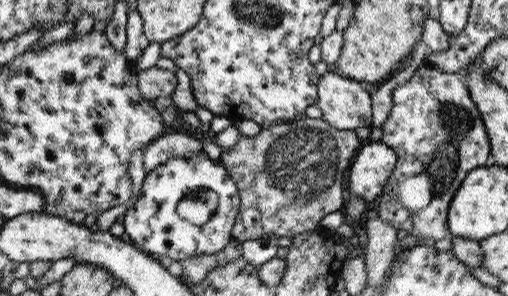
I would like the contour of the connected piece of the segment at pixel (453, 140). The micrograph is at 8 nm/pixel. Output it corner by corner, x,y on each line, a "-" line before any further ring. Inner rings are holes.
419,65
415,74
393,88
393,108
387,121
381,126
383,138
381,143
390,146
398,155
398,165
395,166
394,173
387,181
386,190
380,198
376,207
376,214
380,219
386,220
391,227
403,229
406,234
414,235
419,242
417,245
433,245
447,234
449,228
447,224
448,210
463,179
475,168
486,167
492,162
491,144
481,118
481,113
473,103
468,88
463,85
463,74
465,71
450,73
444,70
431,69
429,66
-
425,174
429,176
429,192
427,192
427,204
425,208
415,210
413,204
401,204
407,200
399,200
399,192
403,180
407,182
413,176

